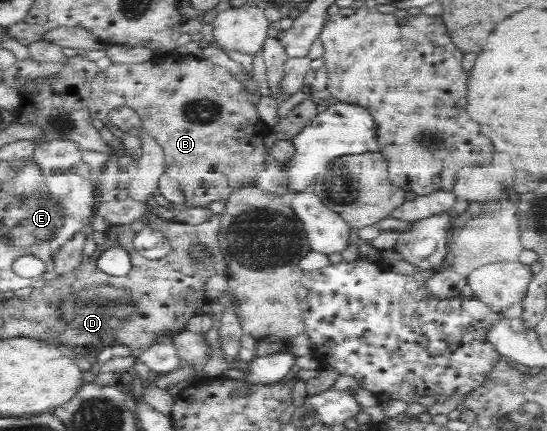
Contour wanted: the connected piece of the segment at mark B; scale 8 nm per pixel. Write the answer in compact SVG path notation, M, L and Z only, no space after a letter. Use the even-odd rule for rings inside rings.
M176 51L155 54L148 61L137 63L111 63L106 69L98 71L94 77L92 98L93 119L100 119L106 129L124 145L124 162L131 168L142 157L139 138L129 136L110 123L108 114L115 108L128 106L140 115L144 130L162 146L165 157L165 175L176 181L185 190L185 204L206 206L213 201L224 201L234 190L240 188L254 173L263 167L266 151L263 140L269 127L260 119L255 106L259 99L248 93L237 76L227 67L218 65L210 59L190 59L190 55Z

